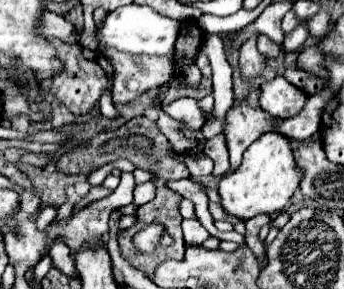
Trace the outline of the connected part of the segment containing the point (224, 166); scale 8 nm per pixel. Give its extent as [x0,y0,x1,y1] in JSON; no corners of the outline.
[204,134,230,176]

